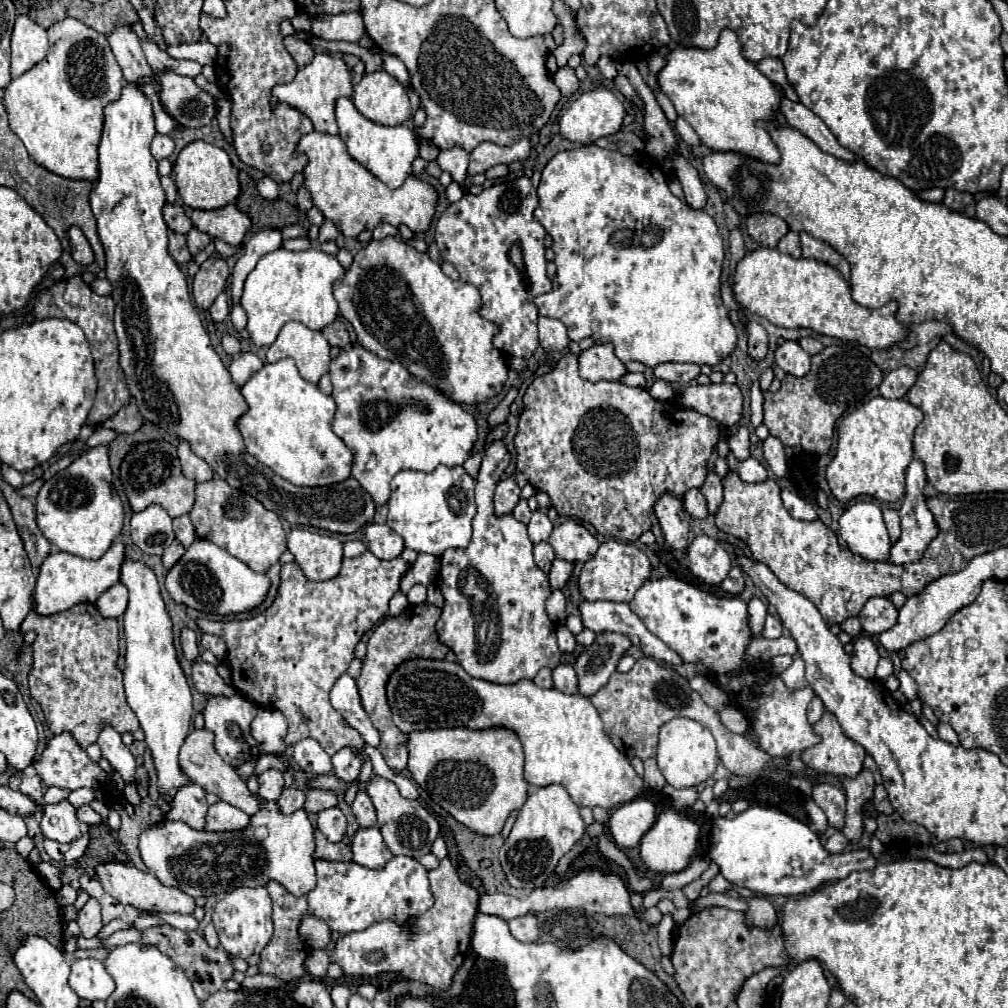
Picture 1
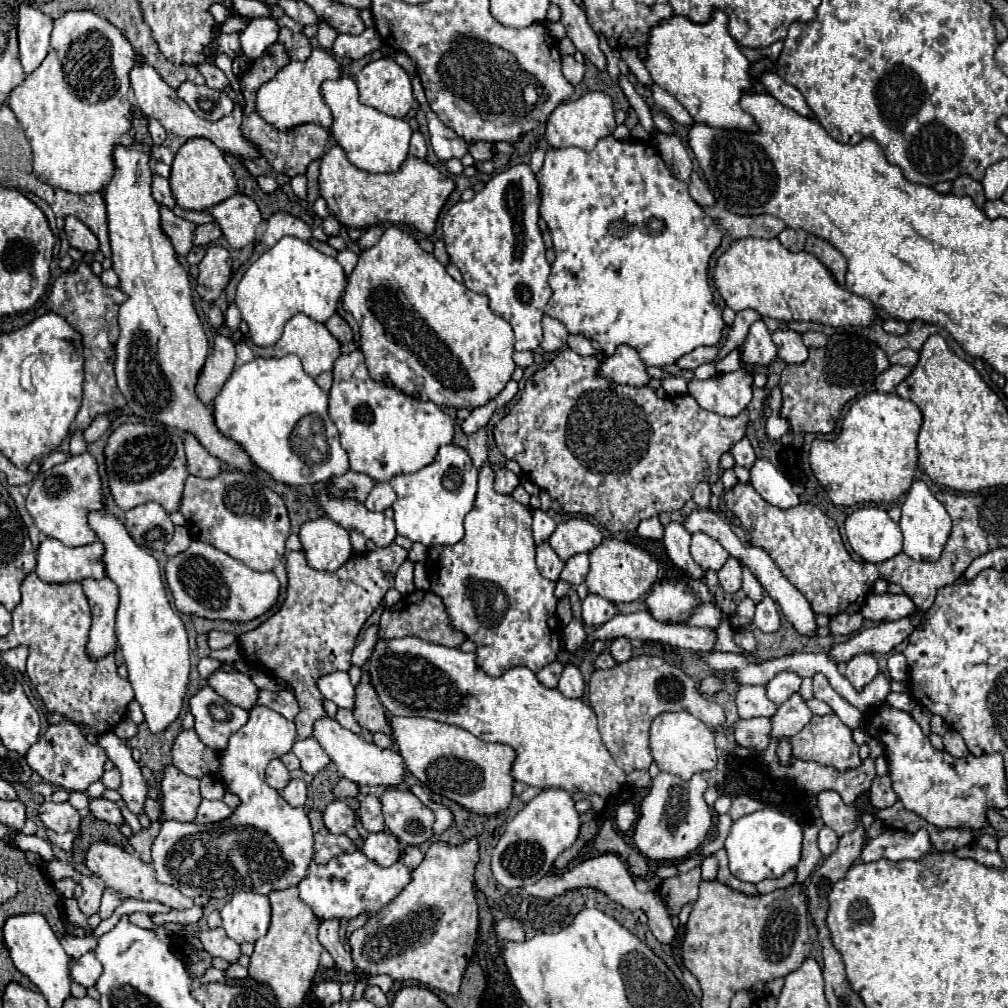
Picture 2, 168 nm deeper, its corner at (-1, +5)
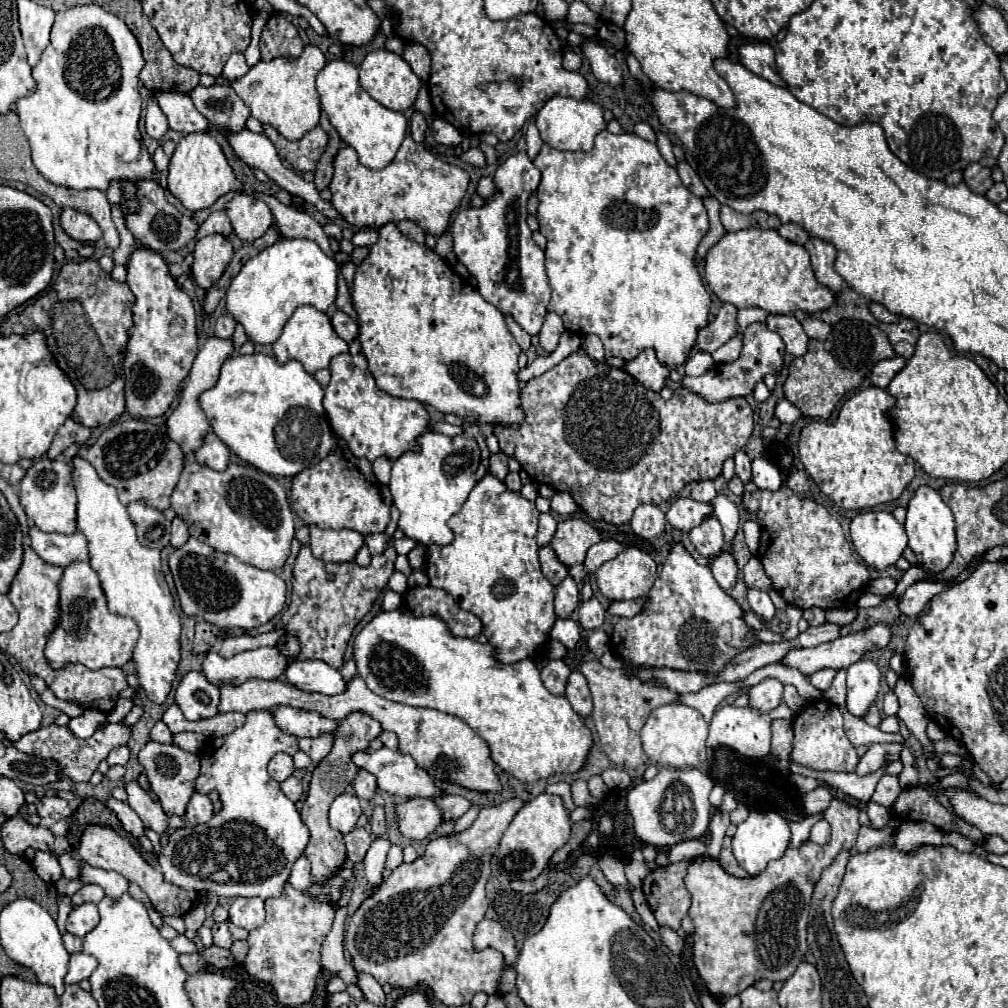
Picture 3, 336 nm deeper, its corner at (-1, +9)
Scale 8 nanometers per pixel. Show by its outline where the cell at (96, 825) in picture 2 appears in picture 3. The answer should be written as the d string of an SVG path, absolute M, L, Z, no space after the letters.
M84 799L80 803L80 807L74 811L74 815L70 817L70 829L68 829L68 841L72 845L72 849L76 849L80 845L80 837L84 833L86 827L90 825L104 825L104 827L112 827L116 833L120 833L122 837L126 837L128 833L120 827L118 817L98 799Z

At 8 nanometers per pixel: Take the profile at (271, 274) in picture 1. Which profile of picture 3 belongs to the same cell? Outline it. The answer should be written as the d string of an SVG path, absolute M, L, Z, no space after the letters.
M278 239L272 247L266 247L242 265L240 273L232 279L232 285L226 291L226 309L238 323L242 323L250 341L264 345L274 343L296 307L312 305L326 313L336 301L336 281L338 263L314 241Z

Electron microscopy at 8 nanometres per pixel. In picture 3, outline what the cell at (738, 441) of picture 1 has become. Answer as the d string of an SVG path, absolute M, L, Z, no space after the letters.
M738 451L734 455L734 461L736 461L736 475L746 483L750 479L750 473L752 473L752 459L746 455L746 451Z

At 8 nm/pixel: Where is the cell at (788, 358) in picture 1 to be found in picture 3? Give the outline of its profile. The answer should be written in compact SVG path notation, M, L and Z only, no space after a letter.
M768 315L766 325L768 325L768 329L776 331L782 337L782 341L786 345L786 353L790 353L794 357L802 357L806 353L808 337L806 337L802 325L792 315Z

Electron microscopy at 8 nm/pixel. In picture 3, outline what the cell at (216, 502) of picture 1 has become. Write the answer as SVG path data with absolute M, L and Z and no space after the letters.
M188 459L172 493L172 509L188 525L192 537L238 557L242 563L278 573L288 559L294 521L286 491L272 475L254 467L230 463L226 471L218 473Z

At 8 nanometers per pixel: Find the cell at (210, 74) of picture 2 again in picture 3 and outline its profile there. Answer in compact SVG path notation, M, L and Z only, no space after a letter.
M306 45L298 59L280 57L268 63L260 61L244 77L228 81L220 75L216 77L216 83L232 87L242 97L242 101L250 107L252 117L256 117L260 123L268 123L286 139L296 141L318 125L320 99L314 87L314 79L324 69L324 65L326 65L324 53L316 45Z

